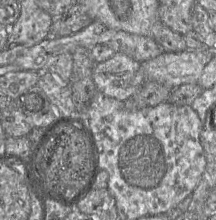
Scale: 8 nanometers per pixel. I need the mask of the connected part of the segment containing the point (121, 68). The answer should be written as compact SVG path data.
M117 52L110 59L95 64L93 81L99 92L125 101L131 98L144 83L141 62Z

